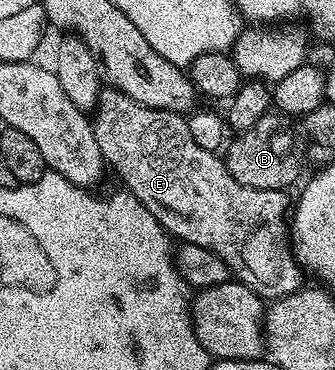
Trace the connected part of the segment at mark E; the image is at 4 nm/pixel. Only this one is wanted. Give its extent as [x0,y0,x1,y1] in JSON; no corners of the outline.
[92,89,304,300]

